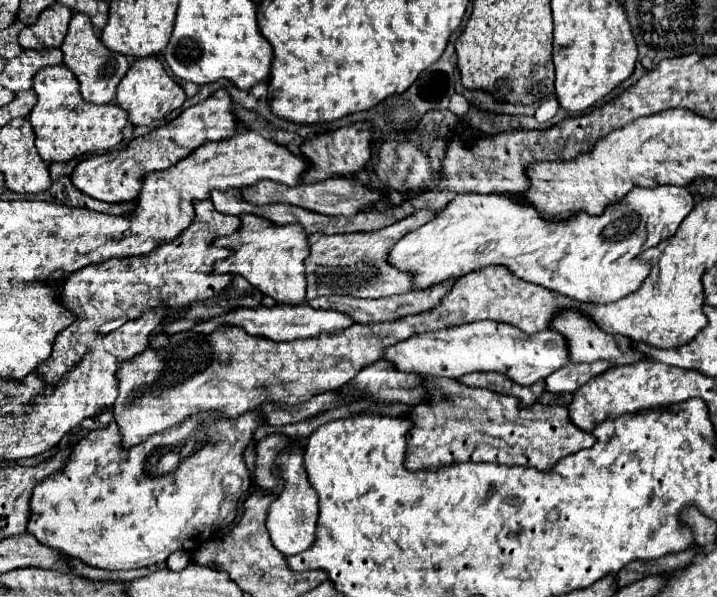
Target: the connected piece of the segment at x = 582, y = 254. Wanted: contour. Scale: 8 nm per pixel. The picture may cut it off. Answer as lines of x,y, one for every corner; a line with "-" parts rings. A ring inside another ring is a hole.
635,186
617,204
609,204
603,214
591,216
587,212
577,212
569,220
547,220
543,214
519,196
511,194
459,194
455,196
435,218
435,222
409,232
391,250
391,264
399,270
409,270
415,274
415,288
429,288
435,282
447,278
461,278
467,272
477,272
491,264
507,266
515,276
541,284
553,292
575,298
579,302
609,304
639,288
647,278
649,266
639,262
641,250
657,246
659,242
671,238
687,214
693,210
695,200
691,192
683,186
657,186
641,188
-
611,226
611,240
605,238
605,230

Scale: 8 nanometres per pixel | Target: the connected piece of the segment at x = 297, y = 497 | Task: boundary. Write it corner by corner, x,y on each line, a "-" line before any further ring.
299,446
281,454
281,458
277,460
277,466
281,470
281,478
285,480
285,488
279,494
279,498
269,506
267,530
269,530
273,546
285,556
291,556
291,554
299,554
307,550
315,540
315,524
317,524
317,514
319,514
317,496
307,480
307,474
303,468
303,452
299,450

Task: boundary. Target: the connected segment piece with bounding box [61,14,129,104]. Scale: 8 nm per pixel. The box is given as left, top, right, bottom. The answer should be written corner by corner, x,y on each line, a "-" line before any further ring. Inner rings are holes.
73,14
71,22
69,22
67,36
65,36
63,44
61,44
61,50
63,50
63,64
79,80
81,96
87,102
107,104
107,102
115,100
115,88
121,82
121,78
127,74
127,70
129,70
129,58
105,48
101,44
99,36
95,34
91,20
85,14

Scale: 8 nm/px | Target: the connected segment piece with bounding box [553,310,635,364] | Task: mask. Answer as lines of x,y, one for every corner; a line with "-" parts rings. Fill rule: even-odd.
563,312
555,320
553,330
567,334
567,344
571,344
571,362
595,362
607,360
613,364
631,364
635,356
627,356
631,342
623,336
605,334
595,322
587,320
581,312

